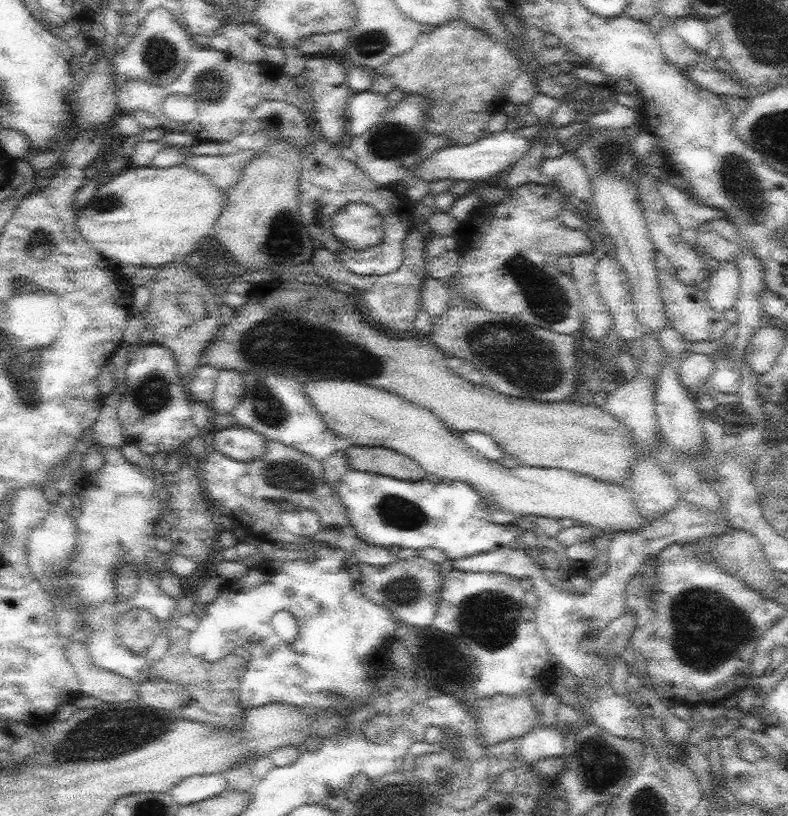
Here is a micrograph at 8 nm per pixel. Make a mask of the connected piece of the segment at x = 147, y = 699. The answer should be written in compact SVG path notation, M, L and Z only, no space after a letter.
M148 679L138 687L138 697L150 708L182 710L190 701L191 694L182 685L162 679Z

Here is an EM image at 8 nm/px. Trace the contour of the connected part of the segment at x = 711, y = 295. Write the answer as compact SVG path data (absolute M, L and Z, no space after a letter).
M734 261L722 262L710 278L706 291L708 302L716 312L724 313L736 307L739 297L741 272Z

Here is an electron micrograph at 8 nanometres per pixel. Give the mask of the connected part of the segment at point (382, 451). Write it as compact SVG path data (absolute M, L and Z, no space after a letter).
M350 446L346 457L352 470L386 474L407 481L420 480L427 474L418 462L390 448Z

